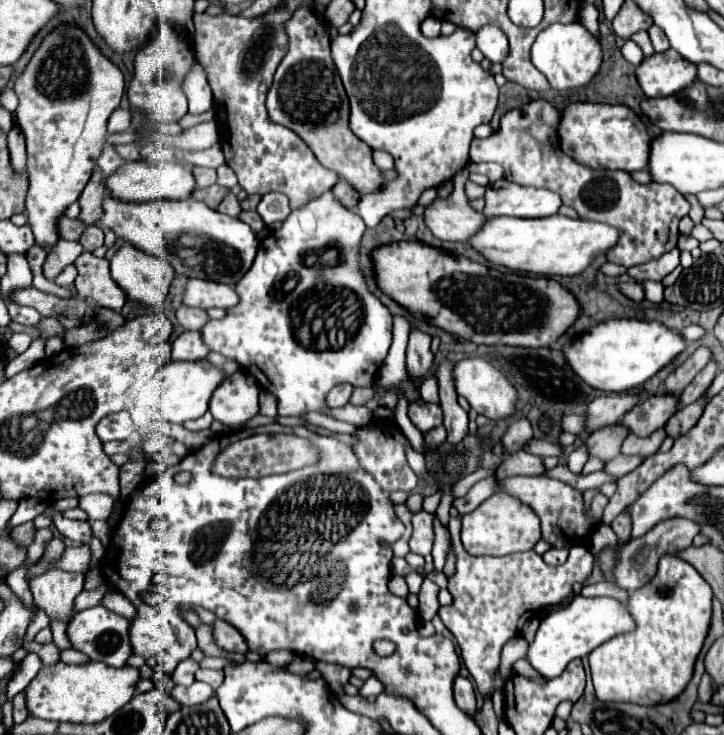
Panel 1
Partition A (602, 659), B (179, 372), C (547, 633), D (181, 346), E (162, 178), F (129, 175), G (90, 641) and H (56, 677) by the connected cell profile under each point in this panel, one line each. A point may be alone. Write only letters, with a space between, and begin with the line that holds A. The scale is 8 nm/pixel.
A
B
C
D
E F
G
H

